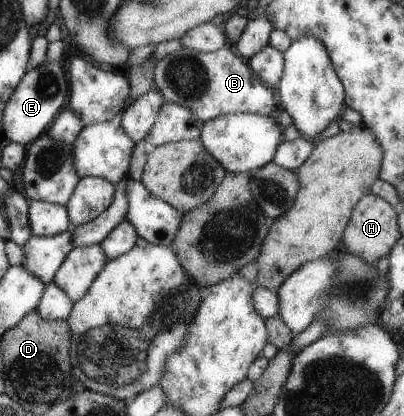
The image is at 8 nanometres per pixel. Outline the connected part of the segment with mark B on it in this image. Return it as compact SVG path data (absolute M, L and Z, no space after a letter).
M230 44L210 53L202 53L188 49L178 48L172 54L166 54L154 68L154 79L156 87L163 93L166 101L180 103L192 110L197 119L208 122L219 115L231 113L257 113L265 116L273 116L279 109L276 89L256 77L241 56L238 56Z

